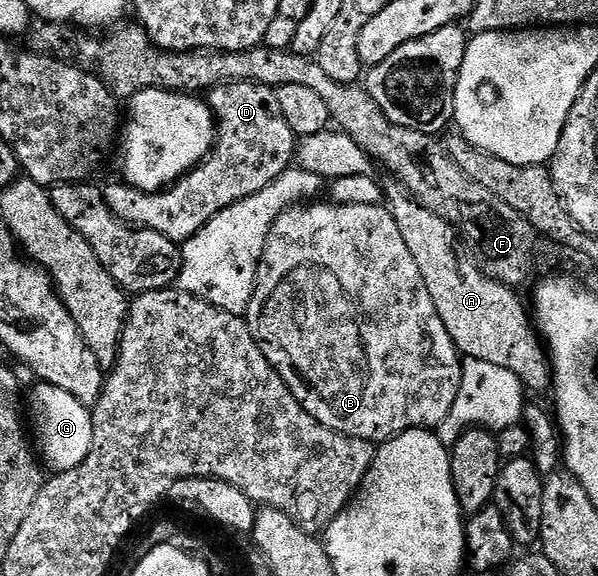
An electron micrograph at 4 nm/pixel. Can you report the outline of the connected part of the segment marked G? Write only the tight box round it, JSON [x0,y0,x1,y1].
[30,382,93,472]

